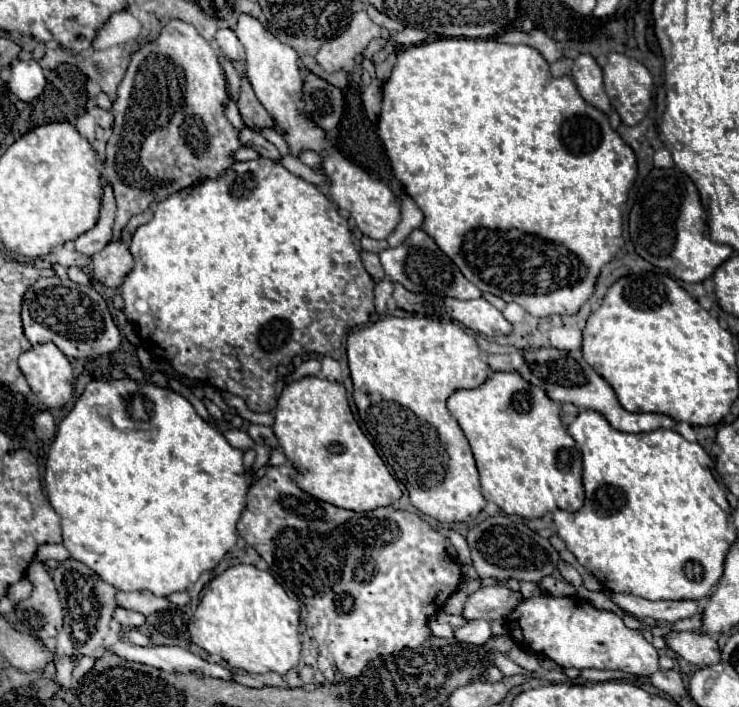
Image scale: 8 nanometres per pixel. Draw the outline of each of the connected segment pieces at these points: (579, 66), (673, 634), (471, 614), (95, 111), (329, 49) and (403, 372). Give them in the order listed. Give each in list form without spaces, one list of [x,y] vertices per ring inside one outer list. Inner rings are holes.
[[[579,55],[573,61],[571,77],[573,77],[573,83],[577,85],[581,97],[589,105],[593,105],[595,109],[599,109],[603,113],[611,111],[609,99],[605,97],[605,91],[603,91],[603,71],[591,55]]]
[[[671,629],[665,635],[665,641],[667,641],[669,649],[673,649],[685,661],[695,663],[699,667],[713,665],[719,661],[719,645],[715,641],[715,635],[709,637],[709,633],[673,631]]]
[[[491,585],[481,587],[473,595],[467,597],[467,603],[463,605],[461,617],[465,619],[505,619],[519,603],[523,595],[509,591],[505,585]]]
[[[89,107],[87,113],[93,115],[93,117],[97,119],[97,125],[103,127],[103,129],[107,129],[107,127],[113,125],[113,115],[111,115],[111,111],[105,111],[105,109],[101,109],[101,107]]]
[[[357,11],[357,13],[353,13],[351,25],[345,33],[323,43],[315,61],[327,73],[333,73],[333,71],[351,73],[357,57],[363,53],[363,49],[369,45],[369,41],[379,35],[381,35],[381,27],[377,27],[365,11]]]
[[[408,315],[406,317],[389,317],[384,316],[365,327],[365,329],[359,329],[359,331],[353,331],[349,337],[347,337],[347,357],[349,357],[349,371],[351,371],[351,379],[353,379],[353,401],[357,405],[357,413],[359,413],[359,419],[363,423],[363,429],[365,433],[371,437],[371,441],[379,447],[381,451],[381,457],[387,461],[387,465],[393,469],[395,477],[407,485],[407,493],[411,497],[411,505],[415,509],[419,509],[421,513],[433,517],[435,521],[439,523],[457,523],[457,521],[473,521],[479,511],[485,507],[485,499],[481,495],[481,489],[479,489],[479,475],[477,475],[477,467],[475,467],[475,459],[473,459],[473,453],[471,453],[471,447],[469,447],[469,441],[465,437],[465,433],[461,431],[459,423],[455,421],[455,417],[449,413],[447,409],[447,399],[449,395],[453,395],[455,391],[459,389],[475,389],[475,387],[481,387],[487,377],[489,377],[489,365],[487,365],[487,353],[483,353],[479,347],[477,347],[477,341],[475,337],[471,337],[466,332],[464,327],[456,321],[451,319],[427,319],[423,315]]]

